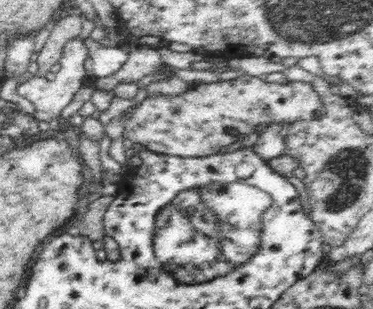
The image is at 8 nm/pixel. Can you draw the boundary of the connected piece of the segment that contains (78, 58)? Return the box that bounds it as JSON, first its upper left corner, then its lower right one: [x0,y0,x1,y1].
[17,38,88,122]

